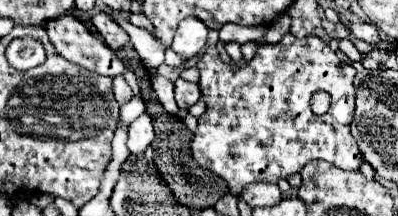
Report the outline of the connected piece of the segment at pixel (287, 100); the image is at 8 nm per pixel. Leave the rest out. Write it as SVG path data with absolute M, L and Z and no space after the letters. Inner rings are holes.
M287 33L277 45L259 45L255 57L241 69L233 69L223 63L217 47L209 47L197 69L201 71L199 87L207 101L207 111L199 117L199 125L191 141L191 153L203 169L213 171L227 181L229 193L239 195L245 185L255 181L277 183L279 179L287 179L289 175L301 171L311 159L323 159L341 169L359 169L361 151L349 133L355 111L353 79L357 71L351 65L345 65L319 37L297 39ZM315 91L327 91L333 97L331 109L325 115L315 115L311 111L309 99Z

